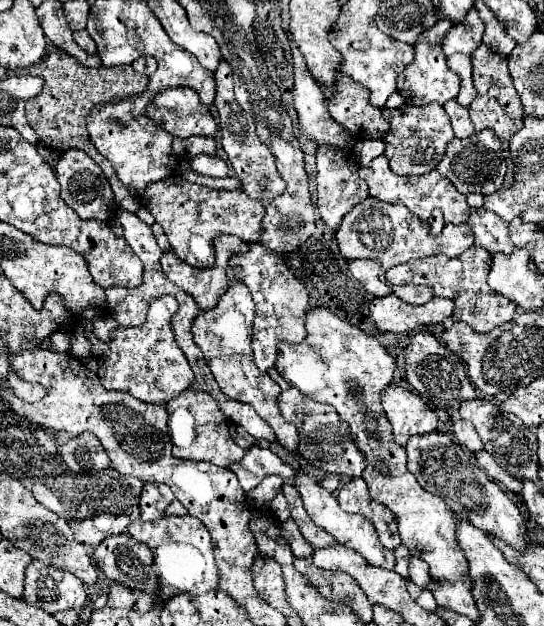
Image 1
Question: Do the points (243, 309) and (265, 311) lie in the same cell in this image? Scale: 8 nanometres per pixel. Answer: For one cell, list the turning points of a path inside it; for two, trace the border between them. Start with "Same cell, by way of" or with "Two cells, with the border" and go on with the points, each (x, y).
Two cells, with the border (236, 275), (235, 278), (239, 282), (245, 283), (248, 286), (255, 303), (251, 342), (254, 352), (254, 363), (256, 363), (260, 371), (268, 372)

